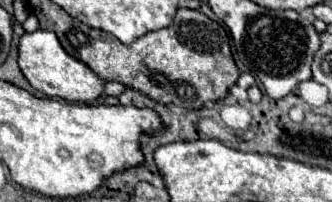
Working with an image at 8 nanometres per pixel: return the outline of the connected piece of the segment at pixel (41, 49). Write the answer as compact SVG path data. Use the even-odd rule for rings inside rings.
M37 30L21 36L19 68L29 84L47 96L57 96L69 102L93 102L103 94L103 80L87 64L69 56L59 44L55 32L49 30Z

